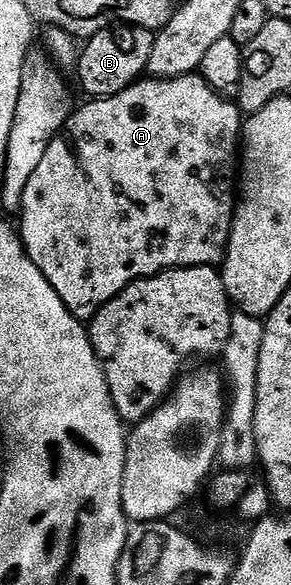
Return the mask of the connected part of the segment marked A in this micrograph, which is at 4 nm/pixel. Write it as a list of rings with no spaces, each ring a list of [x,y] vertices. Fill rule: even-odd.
[[[198,73],[172,79],[143,77],[121,93],[92,98],[76,115],[74,112],[64,123],[62,131],[56,135],[49,149],[45,149],[45,157],[41,157],[37,169],[33,169],[33,177],[29,177],[25,185],[21,208],[23,220],[17,223],[23,247],[33,261],[33,265],[37,265],[41,273],[45,273],[57,297],[65,301],[67,310],[81,321],[90,320],[98,308],[115,299],[128,285],[137,282],[138,279],[145,279],[148,275],[158,275],[160,271],[172,267],[209,267],[222,260],[223,252],[227,249],[231,217],[235,214],[237,202],[236,180],[227,178],[234,171],[236,174],[240,155],[241,112],[238,106],[230,98],[217,94]]]

